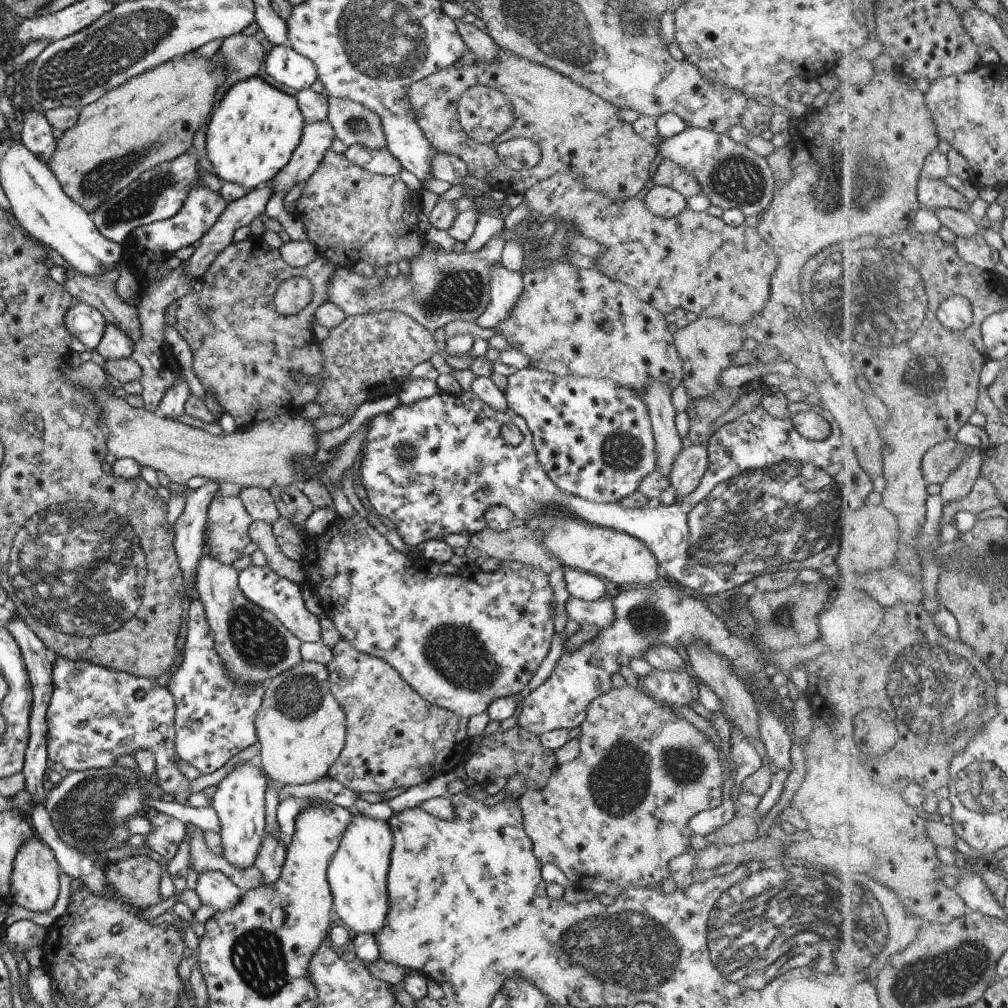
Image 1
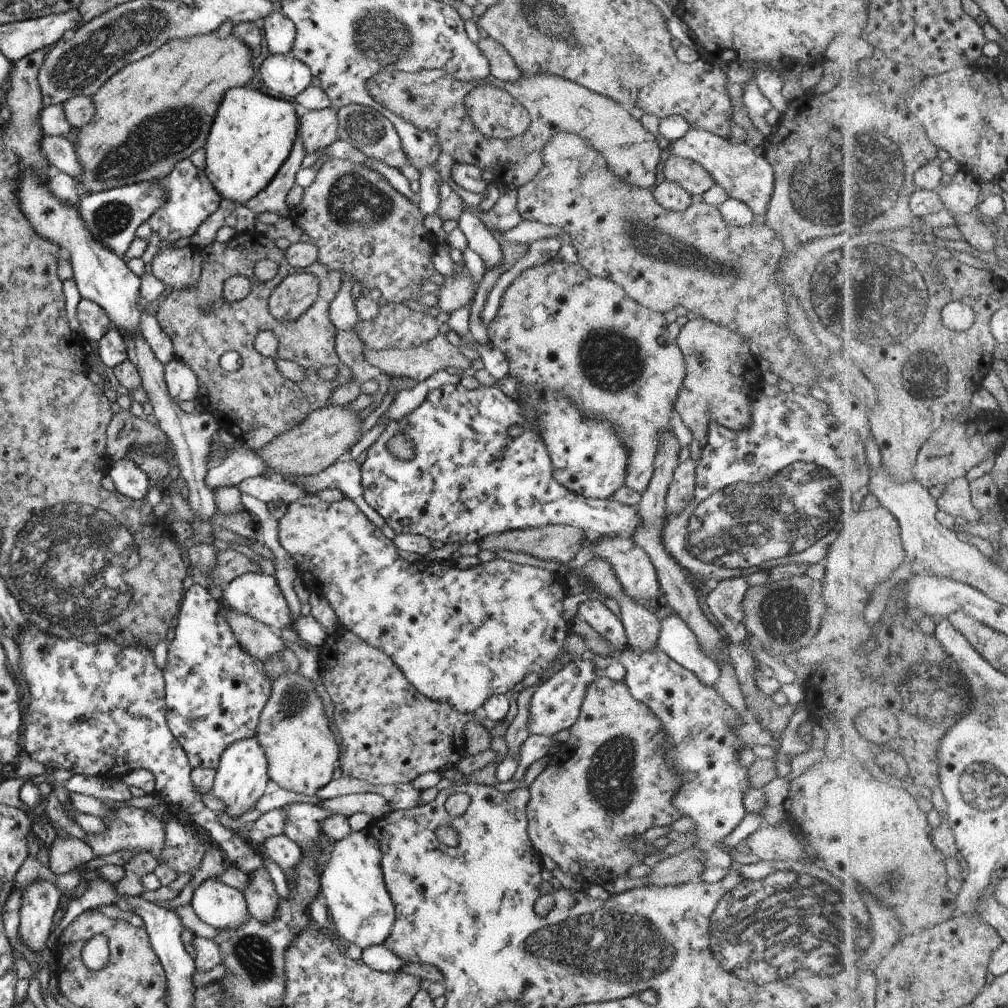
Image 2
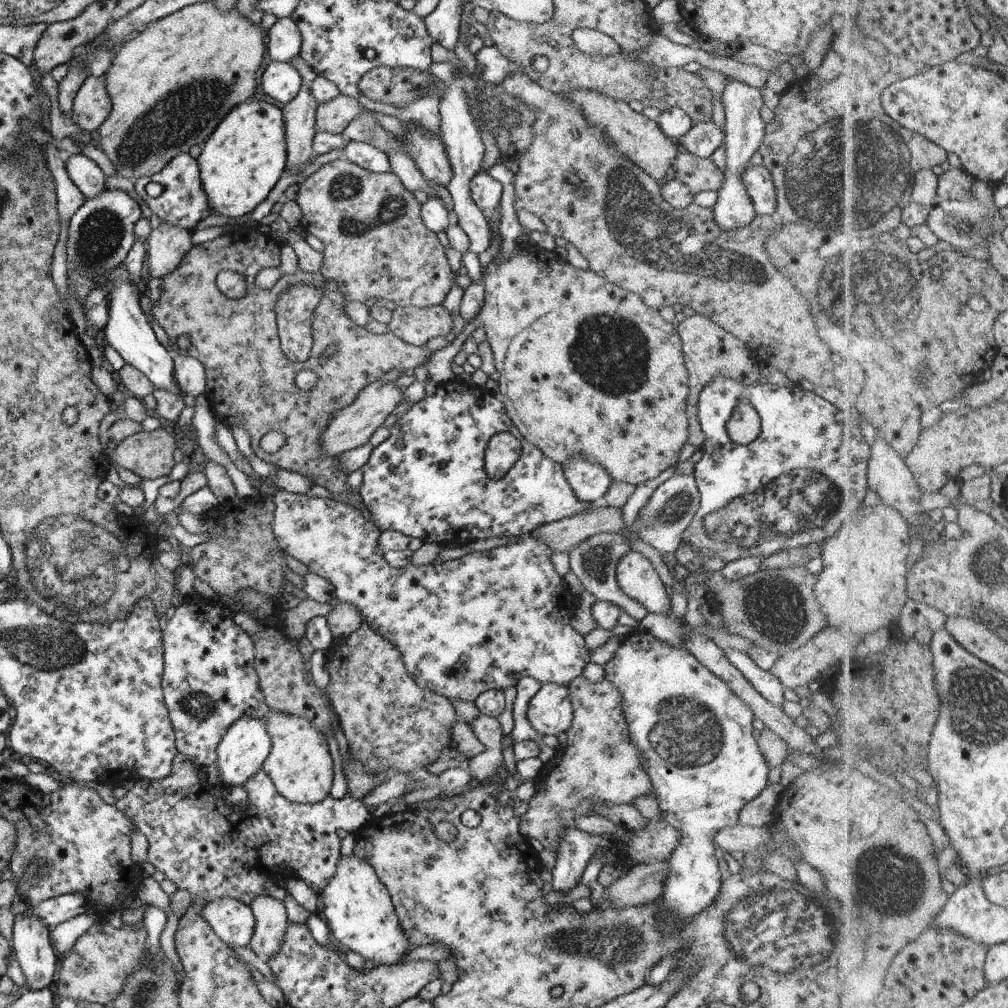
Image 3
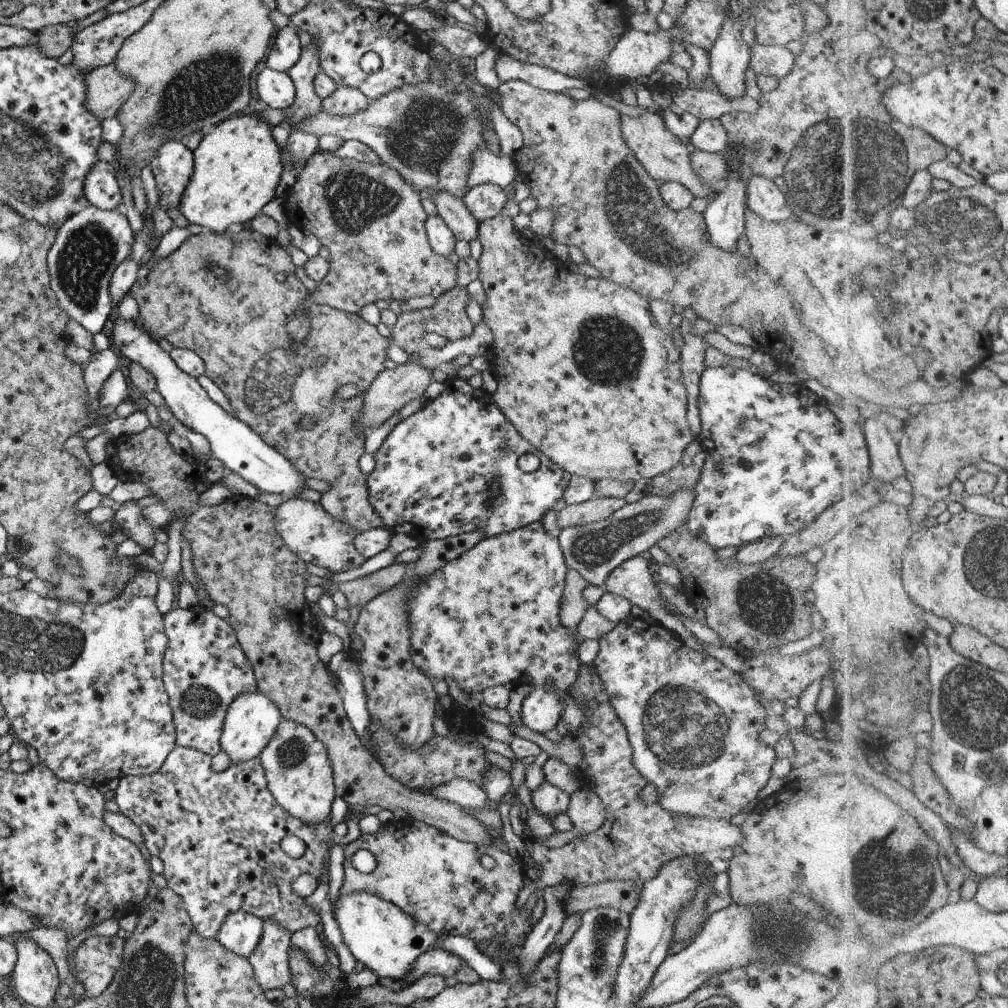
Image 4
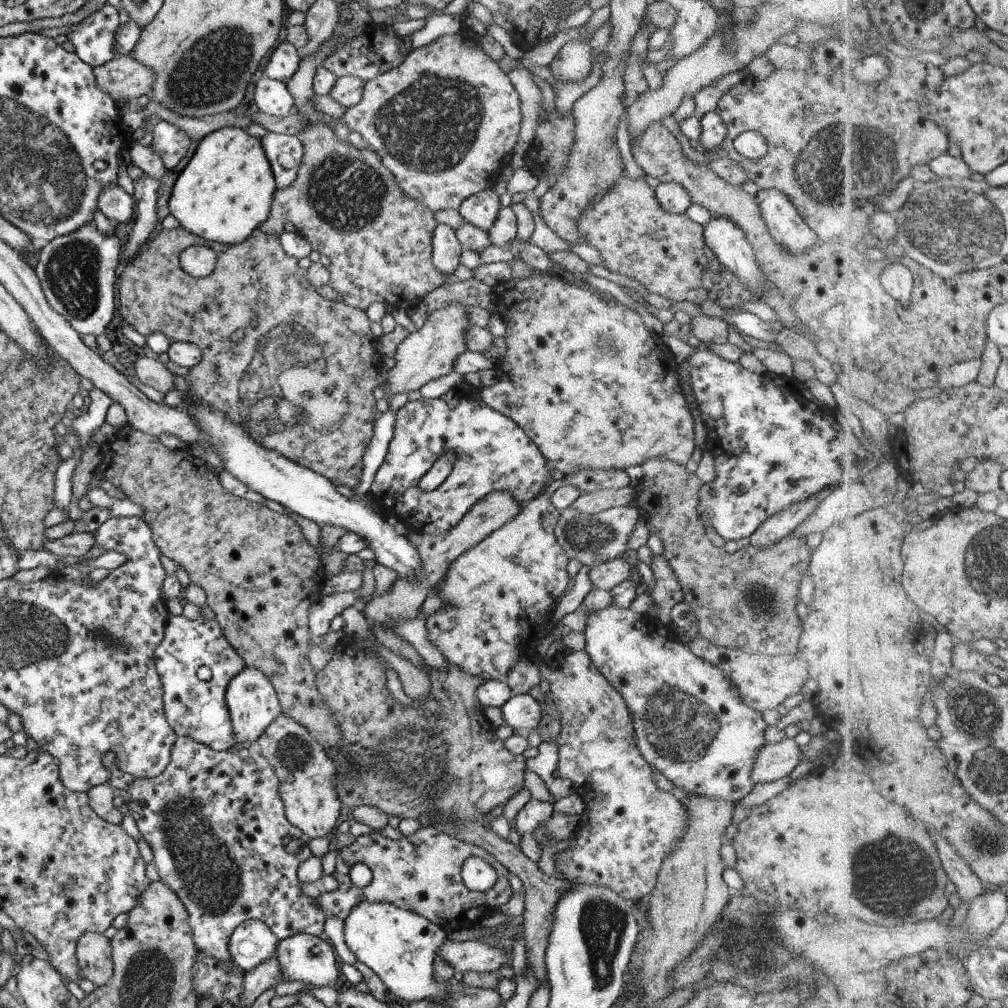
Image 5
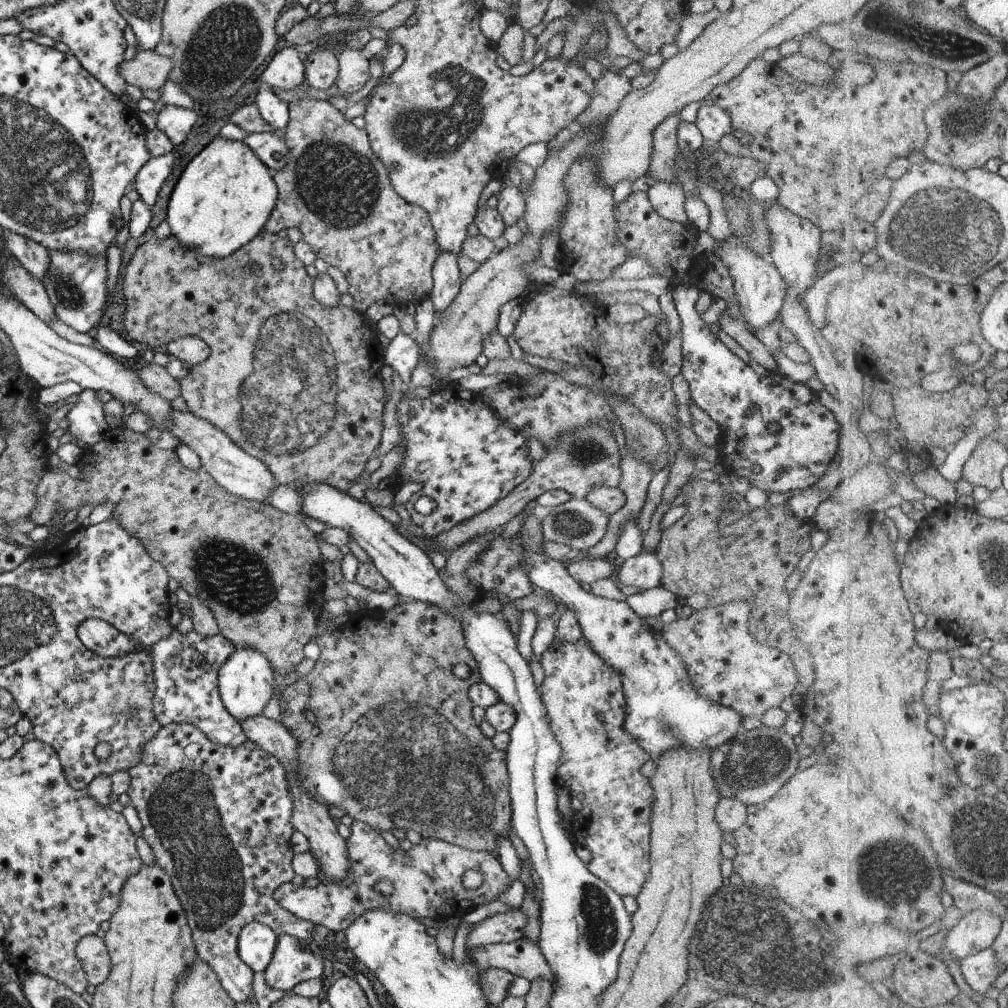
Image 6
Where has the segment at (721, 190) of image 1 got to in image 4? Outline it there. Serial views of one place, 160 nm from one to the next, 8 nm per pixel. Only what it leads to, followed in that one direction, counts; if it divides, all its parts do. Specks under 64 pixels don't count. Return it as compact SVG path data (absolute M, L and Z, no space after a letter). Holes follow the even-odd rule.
M702 120L684 141L690 149L695 148L706 153L717 153L727 145L725 129L720 120ZM753 174L747 181L746 208L767 221L795 218L777 185L763 175Z

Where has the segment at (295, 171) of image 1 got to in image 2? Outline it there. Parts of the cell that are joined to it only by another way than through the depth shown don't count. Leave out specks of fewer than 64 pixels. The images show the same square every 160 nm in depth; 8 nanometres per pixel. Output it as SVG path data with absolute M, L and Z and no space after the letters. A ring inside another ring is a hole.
M333 108L300 112L296 134L303 140L305 155L327 148L337 139L337 112Z

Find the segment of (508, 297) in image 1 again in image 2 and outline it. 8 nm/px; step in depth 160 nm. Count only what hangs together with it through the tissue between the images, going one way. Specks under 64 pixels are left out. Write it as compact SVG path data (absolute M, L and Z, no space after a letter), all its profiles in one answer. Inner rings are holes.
M463 207L457 225L465 236L467 248L475 252L488 268L499 262L501 258L499 244L477 216L473 216L467 208Z

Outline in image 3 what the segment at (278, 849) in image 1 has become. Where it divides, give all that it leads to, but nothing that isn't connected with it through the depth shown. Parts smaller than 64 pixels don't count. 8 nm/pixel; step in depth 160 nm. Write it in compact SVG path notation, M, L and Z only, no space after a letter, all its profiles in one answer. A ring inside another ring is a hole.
M267 895L251 900L248 908L255 920L255 926L248 948L263 961L269 960L281 946L287 930L285 908L281 901Z

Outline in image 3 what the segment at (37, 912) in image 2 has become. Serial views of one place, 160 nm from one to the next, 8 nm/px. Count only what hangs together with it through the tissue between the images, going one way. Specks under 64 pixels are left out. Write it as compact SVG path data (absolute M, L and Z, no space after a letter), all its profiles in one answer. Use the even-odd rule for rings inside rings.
M35 916L14 918L12 953L25 978L23 990L39 991L55 982L58 961L49 942L48 928Z

